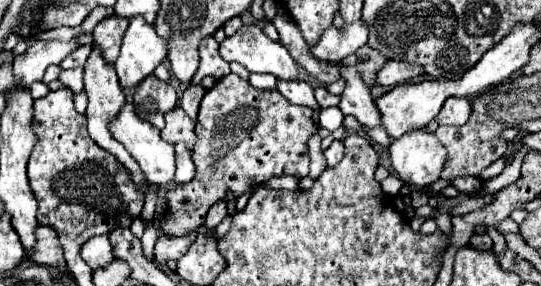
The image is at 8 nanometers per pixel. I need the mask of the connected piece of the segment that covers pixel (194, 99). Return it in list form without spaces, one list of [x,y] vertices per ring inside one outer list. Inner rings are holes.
[[[190,84],[190,86],[184,90],[184,94],[182,94],[182,98],[180,98],[180,106],[186,110],[186,114],[188,114],[190,118],[196,118],[198,106],[200,106],[200,100],[202,100],[204,92],[206,92],[206,90],[204,90],[200,84]]]

